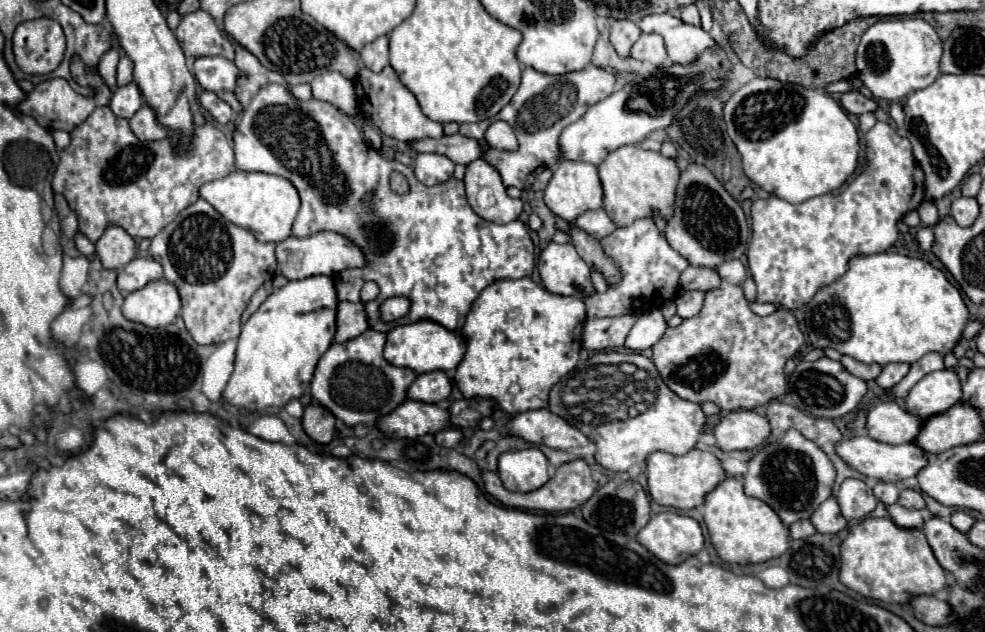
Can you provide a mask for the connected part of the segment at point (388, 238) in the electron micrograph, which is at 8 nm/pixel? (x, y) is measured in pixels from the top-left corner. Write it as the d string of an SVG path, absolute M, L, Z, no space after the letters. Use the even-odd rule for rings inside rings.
M226 36L234 48L236 58L234 64L240 72L238 84L234 88L236 100L242 104L242 112L234 120L234 154L236 154L236 168L248 170L248 172L268 172L282 176L294 184L294 188L300 194L302 206L298 210L298 216L292 226L294 236L310 236L322 230L340 232L346 238L350 238L354 244L358 244L368 264L360 270L346 270L338 274L336 288L338 288L338 300L348 302L360 302L360 288L364 282L374 280L380 286L380 296L368 304L364 304L370 320L370 328L378 332L390 332L394 326L410 324L422 318L430 318L448 330L460 330L464 326L464 320L474 304L474 300L480 296L484 288L488 288L494 282L500 280L516 280L530 276L534 270L534 244L528 236L528 226L520 220L508 222L508 224L496 224L490 220L480 218L468 204L464 182L462 180L446 180L434 186L424 186L414 178L412 168L400 164L398 160L384 160L374 148L370 148L362 140L362 130L352 122L350 116L344 116L338 108L334 108L328 102L312 100L308 104L308 116L302 114L300 102L290 94L288 86L282 82L274 82L272 78L278 78L272 70L264 68L260 60L248 52L244 46L240 46L232 36ZM400 172L406 176L410 184L410 194L396 194L390 190L390 174ZM374 190L374 210L370 210L362 202L362 194ZM404 296L410 298L410 310L404 318L384 322L380 320L380 306L384 300Z

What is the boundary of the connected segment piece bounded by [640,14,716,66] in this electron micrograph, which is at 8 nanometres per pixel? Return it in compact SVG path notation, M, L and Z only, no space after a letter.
M652 14L640 20L642 32L656 32L666 42L668 58L676 64L696 62L708 48L716 46L716 40L700 26L686 24L672 14Z

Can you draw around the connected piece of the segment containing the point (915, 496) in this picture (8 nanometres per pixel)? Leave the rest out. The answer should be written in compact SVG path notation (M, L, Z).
M902 488L900 490L898 504L904 506L904 508L918 508L918 510L922 510L926 506L924 500L922 500L922 494L916 492L916 490L910 490L910 488Z

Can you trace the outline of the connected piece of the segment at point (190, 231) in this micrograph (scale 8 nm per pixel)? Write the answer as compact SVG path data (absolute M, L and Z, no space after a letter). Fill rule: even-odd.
M198 198L192 206L184 208L174 222L170 222L152 238L148 252L162 264L164 278L178 288L182 298L182 318L190 336L198 344L218 344L240 336L240 316L246 304L266 280L272 280L276 272L274 248L274 242L258 242L252 232L224 220L204 198Z

